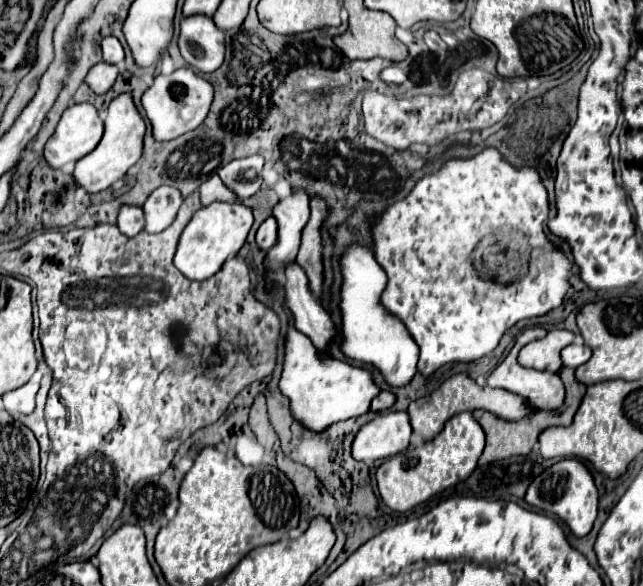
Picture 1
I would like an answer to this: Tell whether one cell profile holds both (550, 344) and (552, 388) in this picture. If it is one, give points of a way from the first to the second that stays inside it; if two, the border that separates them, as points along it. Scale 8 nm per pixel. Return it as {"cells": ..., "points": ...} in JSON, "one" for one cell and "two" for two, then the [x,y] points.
{"cells":"two","points":[[547,332],[547,334],[542,339],[530,342],[529,344],[526,344],[522,349],[519,349],[518,364],[529,369],[558,373]]}

